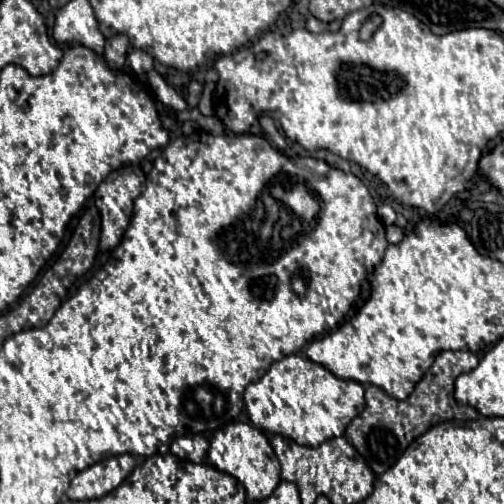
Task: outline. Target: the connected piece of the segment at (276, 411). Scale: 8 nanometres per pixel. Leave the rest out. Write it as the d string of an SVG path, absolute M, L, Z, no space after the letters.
M288 355L272 363L260 381L246 387L244 403L256 427L294 439L298 445L306 447L318 447L332 437L342 437L348 423L362 413L366 405L364 387L358 381L338 379L326 367L304 355Z

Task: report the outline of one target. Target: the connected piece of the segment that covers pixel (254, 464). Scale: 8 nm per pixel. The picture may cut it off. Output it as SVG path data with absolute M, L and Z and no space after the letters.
M230 423L222 431L218 431L210 441L208 463L212 467L236 477L246 487L248 501L252 501L252 503L268 499L274 493L274 487L278 487L278 483L282 481L280 463L278 463L278 457L274 455L272 445L268 443L266 435L260 429L256 429L248 423Z

